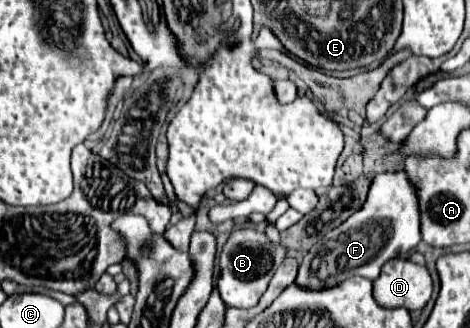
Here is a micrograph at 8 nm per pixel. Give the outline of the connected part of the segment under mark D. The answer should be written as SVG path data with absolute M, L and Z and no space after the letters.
M393 258L393 260L385 262L385 266L381 268L381 276L373 282L373 296L375 296L377 304L383 308L421 310L429 302L431 290L433 290L433 282L431 282L427 268L419 266L411 260L403 260L403 258Z

